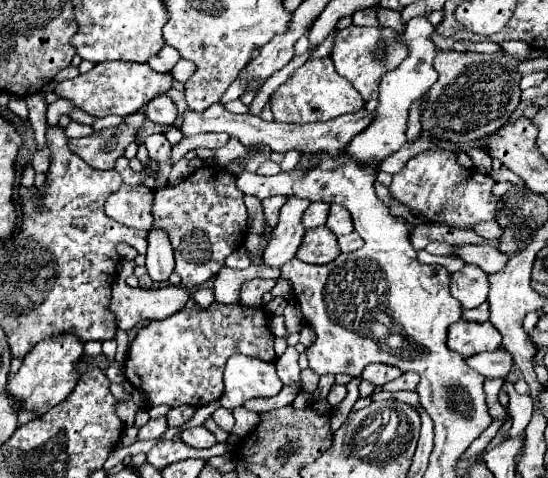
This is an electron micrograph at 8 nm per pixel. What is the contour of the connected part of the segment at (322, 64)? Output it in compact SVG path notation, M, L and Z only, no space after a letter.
M328 57L312 59L306 65L302 65L300 69L296 69L296 73L292 73L290 79L276 89L274 101L272 101L274 121L282 121L282 123L328 121L336 115L356 113L360 109L364 109L364 99L344 77L340 77L336 73L332 61Z

